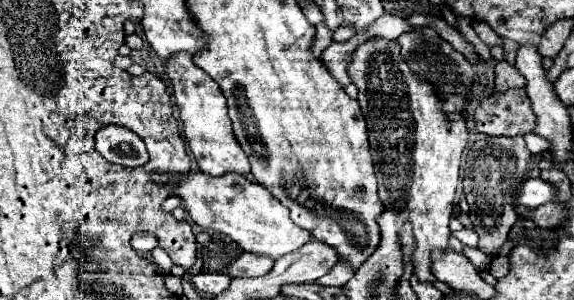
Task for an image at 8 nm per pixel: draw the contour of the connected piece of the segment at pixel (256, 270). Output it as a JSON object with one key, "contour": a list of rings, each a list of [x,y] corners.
{"contour":[[[243,253],[239,259],[229,263],[229,275],[231,277],[259,277],[271,271],[271,267],[273,267],[273,259]]]}

